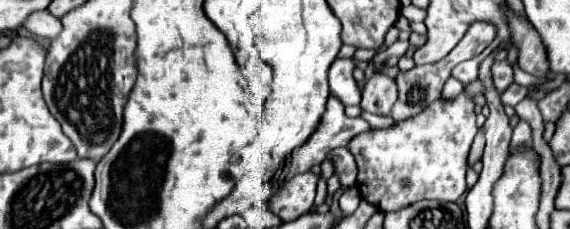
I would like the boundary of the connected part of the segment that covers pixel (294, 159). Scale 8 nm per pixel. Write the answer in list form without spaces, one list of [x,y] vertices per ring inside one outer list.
[[[329,94],[329,100],[325,104],[325,112],[319,120],[319,126],[317,130],[307,138],[305,144],[301,144],[299,148],[295,148],[291,154],[289,154],[289,164],[285,164],[285,168],[281,170],[281,174],[277,174],[275,178],[271,178],[271,190],[275,192],[277,188],[281,188],[287,180],[291,180],[295,174],[301,174],[301,172],[307,172],[313,164],[321,164],[325,160],[325,154],[333,148],[339,148],[339,146],[347,146],[349,140],[365,130],[369,130],[371,126],[363,120],[363,118],[349,118],[345,116],[343,112],[343,104],[337,102],[337,98],[333,94]]]

